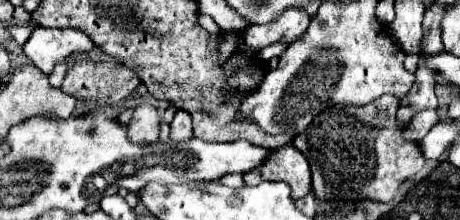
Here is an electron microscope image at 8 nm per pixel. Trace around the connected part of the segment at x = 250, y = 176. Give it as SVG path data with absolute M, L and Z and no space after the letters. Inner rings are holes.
M286 145L282 149L272 151L262 165L248 171L244 177L246 185L258 185L260 181L284 181L292 187L292 199L300 199L312 191L310 167L306 157L294 149L294 145Z

